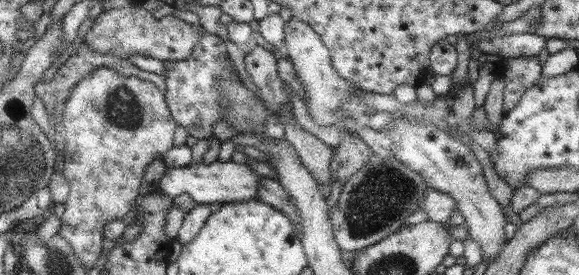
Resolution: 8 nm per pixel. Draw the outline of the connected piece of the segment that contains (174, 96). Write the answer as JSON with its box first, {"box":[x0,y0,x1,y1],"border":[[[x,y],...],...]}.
{"box":[163,32,236,139],"border":[[[202,32],[193,45],[192,53],[177,62],[163,62],[165,81],[165,102],[174,120],[184,127],[192,137],[206,139],[211,133],[211,125],[221,120],[225,103],[219,103],[219,91],[215,87],[218,78],[229,80],[236,76],[232,61],[227,57],[224,41],[216,34]]]}

